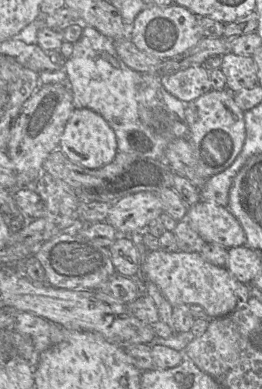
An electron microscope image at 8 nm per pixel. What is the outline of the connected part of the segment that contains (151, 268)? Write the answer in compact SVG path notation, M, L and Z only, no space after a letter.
M148 251L142 274L158 286L173 306L199 305L210 319L224 317L237 308L236 290L243 284L226 267L205 261L199 252Z

